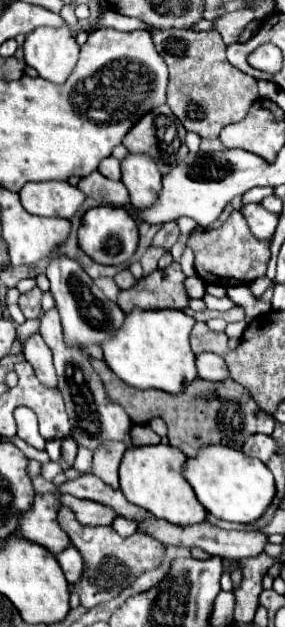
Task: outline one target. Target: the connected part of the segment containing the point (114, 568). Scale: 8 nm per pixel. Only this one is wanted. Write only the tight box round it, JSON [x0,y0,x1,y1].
[58,508,166,608]

